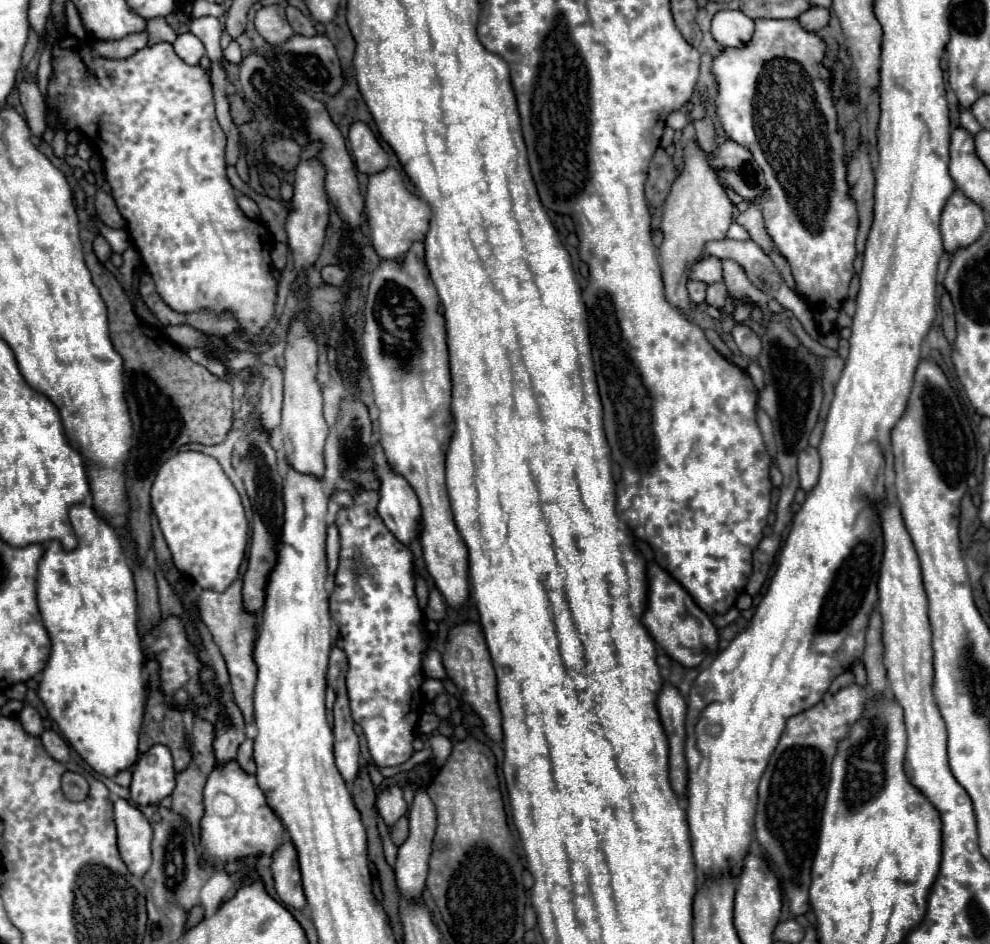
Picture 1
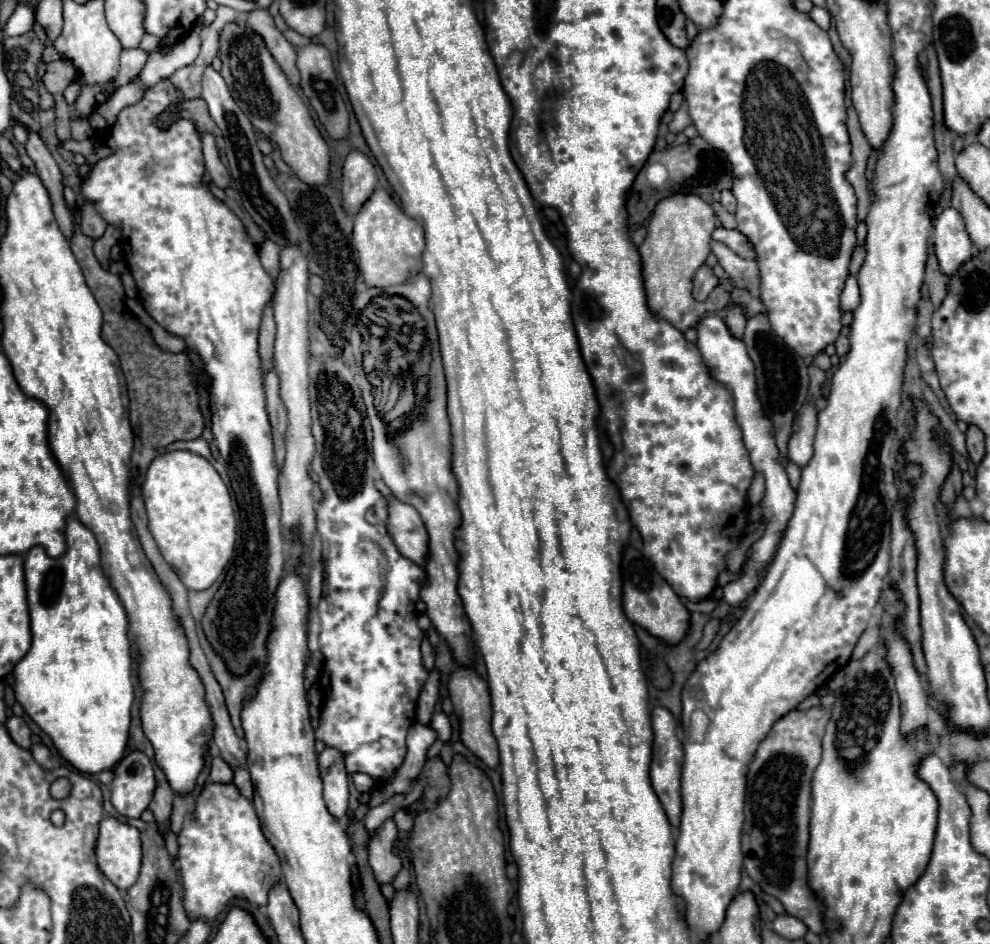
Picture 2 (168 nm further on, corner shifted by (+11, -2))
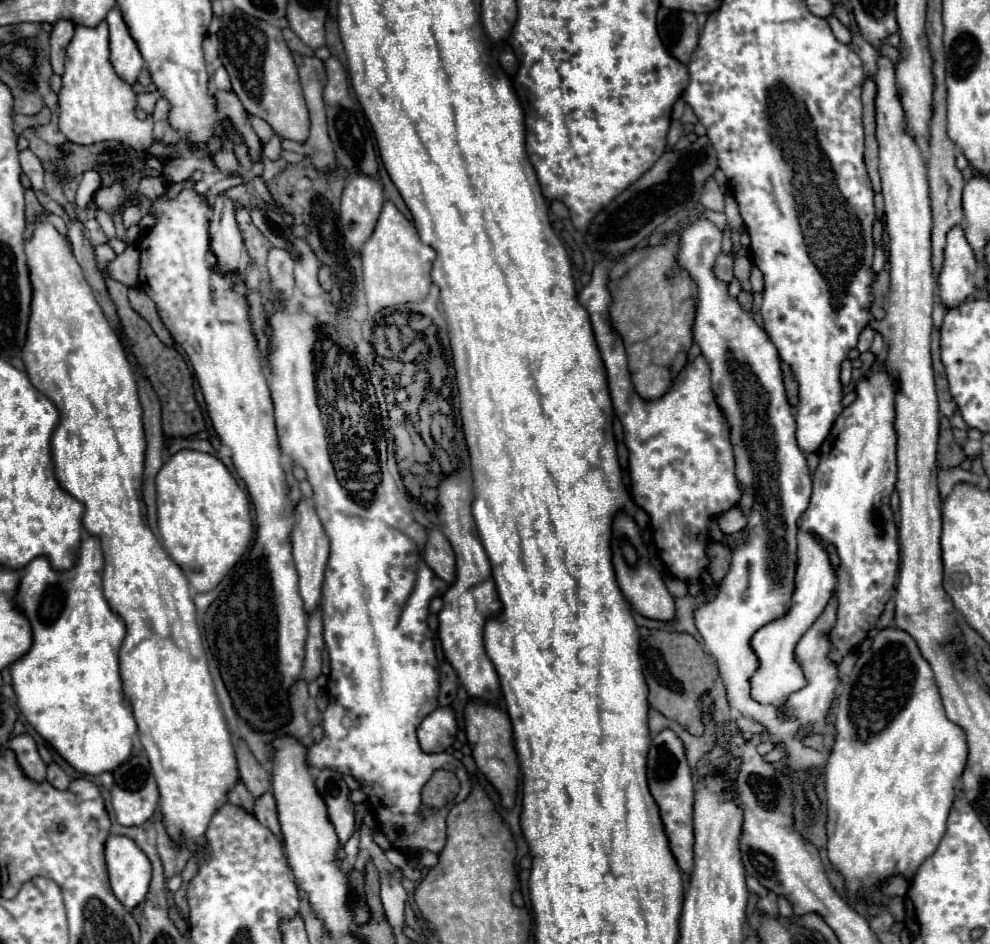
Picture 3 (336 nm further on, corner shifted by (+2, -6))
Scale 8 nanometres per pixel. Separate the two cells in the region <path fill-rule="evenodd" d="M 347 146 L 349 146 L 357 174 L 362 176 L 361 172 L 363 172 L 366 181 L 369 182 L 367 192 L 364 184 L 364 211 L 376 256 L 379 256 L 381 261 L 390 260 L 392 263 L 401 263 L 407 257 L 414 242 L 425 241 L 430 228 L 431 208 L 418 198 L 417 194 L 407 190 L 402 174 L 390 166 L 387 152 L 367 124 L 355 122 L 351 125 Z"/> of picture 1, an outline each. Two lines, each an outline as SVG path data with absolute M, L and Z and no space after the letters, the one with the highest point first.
M355 122L351 125L347 146L357 174L362 176L363 172L365 178L378 175L378 172L386 171L390 166L387 152L364 122Z
M388 166L386 171L378 172L378 175L371 175L366 178L367 192L364 184L364 211L365 220L368 223L368 231L371 236L372 247L380 260L390 260L392 263L401 263L407 257L414 242L424 242L430 228L432 217L431 208L417 194L411 193L404 185L400 171Z

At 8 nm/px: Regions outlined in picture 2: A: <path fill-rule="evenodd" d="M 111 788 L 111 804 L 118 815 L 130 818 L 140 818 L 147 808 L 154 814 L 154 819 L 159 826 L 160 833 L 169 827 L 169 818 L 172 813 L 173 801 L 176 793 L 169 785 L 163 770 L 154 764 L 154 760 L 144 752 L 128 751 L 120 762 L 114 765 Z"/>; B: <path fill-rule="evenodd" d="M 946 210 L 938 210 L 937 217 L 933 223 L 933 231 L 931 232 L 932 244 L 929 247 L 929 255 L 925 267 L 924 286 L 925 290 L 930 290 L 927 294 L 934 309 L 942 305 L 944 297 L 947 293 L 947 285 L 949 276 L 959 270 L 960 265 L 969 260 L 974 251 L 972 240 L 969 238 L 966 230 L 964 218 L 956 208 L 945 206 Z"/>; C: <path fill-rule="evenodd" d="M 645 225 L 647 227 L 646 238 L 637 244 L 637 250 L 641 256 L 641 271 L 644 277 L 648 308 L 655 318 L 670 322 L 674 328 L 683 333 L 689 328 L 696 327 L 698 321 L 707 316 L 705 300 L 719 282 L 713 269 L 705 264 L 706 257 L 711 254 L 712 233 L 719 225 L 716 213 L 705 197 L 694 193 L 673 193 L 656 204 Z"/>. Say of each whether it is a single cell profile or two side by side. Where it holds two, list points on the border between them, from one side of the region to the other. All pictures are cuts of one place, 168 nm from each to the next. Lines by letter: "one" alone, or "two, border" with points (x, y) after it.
A: two, border (155, 764), (156, 784), (151, 800), (147, 805), (148, 807)
B: two, border (931, 245), (939, 268), (948, 276)
C: two, border (704, 262), (693, 274), (690, 291), (694, 298), (704, 304)

